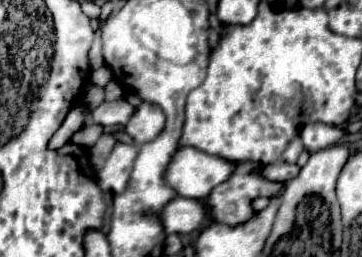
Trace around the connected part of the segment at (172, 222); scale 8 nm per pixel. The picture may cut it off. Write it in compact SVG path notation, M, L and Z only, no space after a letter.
M176 196L166 204L162 222L166 234L190 234L198 230L206 220L206 206L200 200Z

